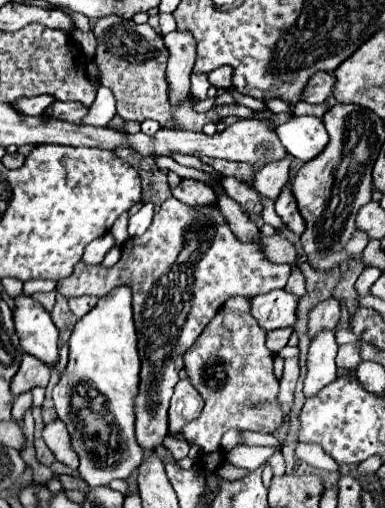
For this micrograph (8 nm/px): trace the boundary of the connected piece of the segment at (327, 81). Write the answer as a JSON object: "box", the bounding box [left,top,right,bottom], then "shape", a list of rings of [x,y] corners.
{"box":[302,73,334,105],"shape":[[[316,73],[316,77],[312,77],[312,81],[308,83],[308,89],[304,89],[302,101],[322,105],[332,95],[332,87],[334,87],[334,77],[330,73]]]}

